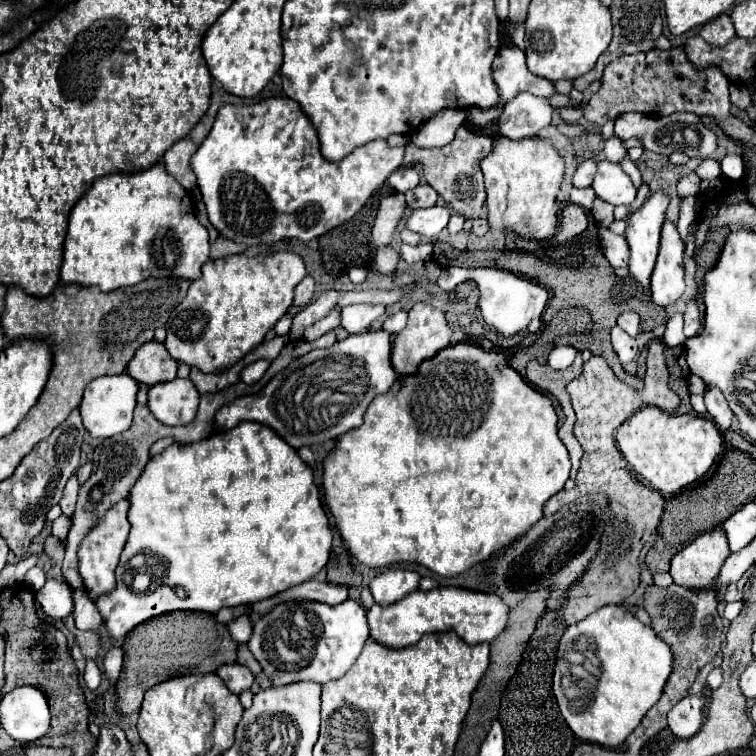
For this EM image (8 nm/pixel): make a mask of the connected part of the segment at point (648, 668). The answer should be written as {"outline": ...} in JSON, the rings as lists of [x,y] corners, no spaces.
{"outline":[[[604,605],[562,635],[554,667],[554,695],[576,737],[602,747],[618,747],[660,699],[670,671],[668,645],[622,605]]]}

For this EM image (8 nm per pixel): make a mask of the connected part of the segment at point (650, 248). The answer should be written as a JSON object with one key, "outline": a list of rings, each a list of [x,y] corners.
{"outline":[[[662,191],[650,195],[646,203],[626,221],[626,241],[630,245],[628,269],[630,275],[642,285],[644,291],[650,291],[650,275],[654,271],[660,229],[664,223],[664,213],[668,207],[668,199]]]}

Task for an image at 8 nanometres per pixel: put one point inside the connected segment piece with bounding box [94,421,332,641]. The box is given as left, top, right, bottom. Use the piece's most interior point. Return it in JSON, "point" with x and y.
{"point":[237,517]}

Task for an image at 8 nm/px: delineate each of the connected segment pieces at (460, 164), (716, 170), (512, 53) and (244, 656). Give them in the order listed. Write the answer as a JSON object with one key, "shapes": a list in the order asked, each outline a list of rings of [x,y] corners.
{"shapes":[[[[460,127],[456,131],[454,141],[446,147],[440,147],[440,149],[408,147],[408,149],[412,151],[412,155],[422,155],[422,157],[418,157],[416,163],[422,163],[426,183],[438,191],[438,195],[446,201],[448,207],[452,207],[456,213],[470,219],[470,217],[480,215],[484,201],[486,201],[480,161],[492,153],[492,147],[494,147],[494,141],[490,137],[478,135],[478,133],[468,131],[466,127]]],[[[704,159],[704,161],[696,167],[696,175],[698,175],[702,181],[716,181],[716,179],[722,177],[720,163],[714,161],[714,159]]],[[[502,47],[492,65],[494,81],[502,99],[512,99],[518,93],[532,93],[538,97],[554,95],[554,83],[536,77],[526,67],[526,57],[518,47]]],[[[240,645],[240,647],[238,647],[238,663],[242,663],[242,665],[250,667],[250,669],[254,671],[254,675],[262,671],[262,669],[260,669],[260,665],[258,665],[258,661],[256,661],[256,659],[254,659],[254,655],[250,653],[248,645]]]]}

